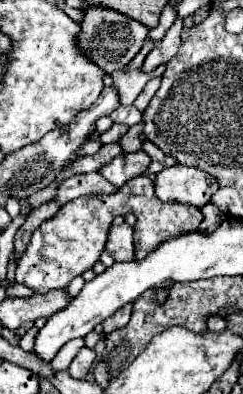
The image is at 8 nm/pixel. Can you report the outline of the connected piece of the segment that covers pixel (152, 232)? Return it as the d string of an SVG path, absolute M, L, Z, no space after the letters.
M137 176L123 184L117 194L105 196L79 196L65 204L51 220L43 222L31 236L27 250L17 260L17 282L29 286L37 294L45 294L49 290L63 290L75 276L81 276L85 270L93 268L99 260L107 232L117 214L133 212L137 216L135 224L135 260L143 260L147 252L157 248L163 240L171 240L189 232L197 232L203 220L199 208L185 204L165 204L155 196L153 182L147 176Z

